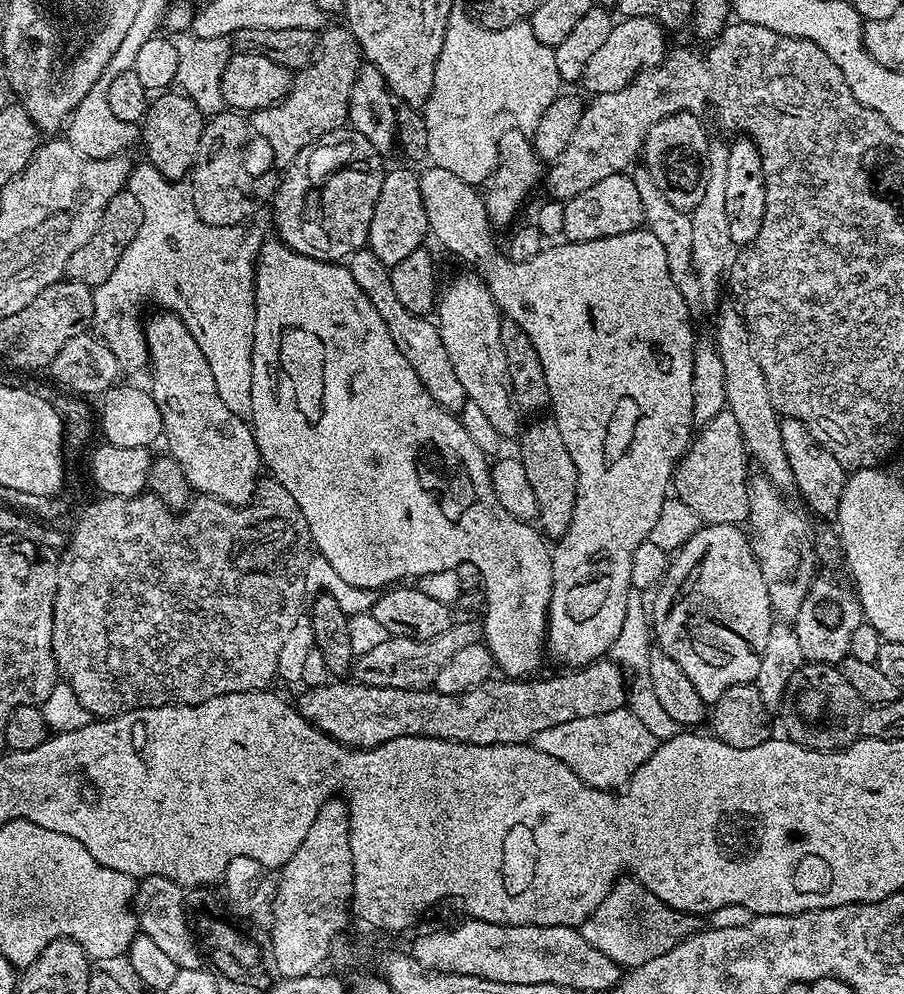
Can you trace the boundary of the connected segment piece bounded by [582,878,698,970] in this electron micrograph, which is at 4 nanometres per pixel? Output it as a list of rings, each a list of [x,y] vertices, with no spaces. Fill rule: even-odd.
[[[621,878],[616,881],[610,894],[606,894],[598,910],[594,910],[594,914],[584,921],[582,928],[588,934],[612,932],[612,960],[621,969],[631,970],[650,962],[650,958],[666,954],[666,950],[675,944],[680,944],[697,931],[698,920],[690,912],[675,912],[657,896],[647,892],[634,878]]]

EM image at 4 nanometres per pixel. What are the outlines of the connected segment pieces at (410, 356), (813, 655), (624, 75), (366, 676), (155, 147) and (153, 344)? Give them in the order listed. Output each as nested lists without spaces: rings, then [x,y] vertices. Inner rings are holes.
[[[371,250],[352,253],[346,267],[350,270],[350,274],[354,274],[354,282],[360,287],[362,294],[366,294],[366,298],[370,298],[370,302],[374,302],[374,310],[378,310],[378,314],[382,314],[382,318],[390,330],[390,338],[394,338],[394,346],[398,346],[398,354],[402,354],[406,358],[406,362],[410,362],[410,366],[414,366],[414,374],[418,374],[418,382],[422,382],[422,386],[426,386],[430,398],[434,398],[434,402],[438,402],[438,406],[442,406],[447,412],[453,414],[461,412],[468,400],[468,395],[466,390],[462,390],[462,382],[458,382],[458,374],[454,374],[454,366],[450,366],[450,354],[446,354],[446,346],[442,346],[442,334],[439,327],[433,321],[431,324],[431,319],[410,314],[410,310],[406,310],[406,306],[402,306],[402,301],[394,295],[394,282],[389,265],[383,264]]]
[[[820,574],[812,581],[806,598],[802,598],[802,606],[798,608],[794,627],[798,646],[802,646],[805,661],[839,666],[849,655],[850,640],[854,630],[865,619],[864,611],[860,605],[860,597],[847,583],[845,584],[839,584],[838,581]]]
[[[630,16],[613,23],[610,38],[592,55],[586,65],[583,87],[589,88],[589,93],[613,92],[622,90],[640,72],[647,72],[649,68],[656,68],[664,61],[666,47],[664,48],[665,29],[657,20],[649,16]]]
[[[475,620],[461,624],[453,622],[451,626],[438,638],[429,640],[411,640],[401,636],[389,636],[386,642],[382,642],[375,650],[355,657],[354,676],[359,683],[378,686],[379,688],[397,688],[398,690],[422,690],[431,689],[438,678],[438,670],[458,654],[458,650],[471,644],[481,643],[481,625]]]
[[[165,90],[149,103],[139,123],[139,143],[148,155],[147,163],[168,180],[183,181],[198,158],[198,142],[202,142],[205,116],[191,98],[179,90]]]
[[[160,310],[157,313],[157,316],[149,318],[148,325],[143,325],[142,335],[150,369],[152,368],[150,391],[158,406],[158,414],[162,416],[162,436],[165,441],[168,439],[167,451],[186,474],[190,488],[199,495],[212,496],[215,500],[233,506],[251,505],[258,492],[256,479],[259,478],[260,472],[262,473],[262,461],[249,421],[234,414],[234,410],[230,410],[230,406],[222,402],[218,386],[214,386],[214,374],[210,374],[210,362],[206,362],[188,327],[171,312]]]

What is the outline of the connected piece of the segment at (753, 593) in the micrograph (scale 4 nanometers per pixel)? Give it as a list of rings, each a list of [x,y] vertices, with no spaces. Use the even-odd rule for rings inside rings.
[[[704,524],[671,557],[668,573],[664,575],[664,581],[658,585],[656,594],[656,601],[653,604],[651,601],[650,604],[650,624],[654,629],[655,643],[658,645],[659,651],[664,652],[670,658],[674,658],[674,662],[678,662],[678,666],[682,666],[686,678],[690,678],[690,682],[694,682],[694,690],[698,690],[698,694],[702,694],[702,698],[706,702],[716,701],[723,692],[730,690],[730,686],[751,684],[755,681],[758,666],[762,666],[762,658],[766,650],[766,638],[770,638],[774,613],[770,606],[770,594],[766,590],[766,578],[762,578],[762,570],[758,566],[755,554],[752,553],[752,542],[749,533],[743,527],[735,524]]]

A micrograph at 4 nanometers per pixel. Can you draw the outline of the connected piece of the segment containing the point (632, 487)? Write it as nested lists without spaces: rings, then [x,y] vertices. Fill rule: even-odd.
[[[428,166],[425,172],[419,173],[422,202],[426,206],[426,222],[431,239],[436,239],[448,252],[453,252],[460,260],[465,260],[474,269],[490,290],[494,302],[507,319],[518,322],[522,330],[534,342],[534,350],[538,350],[538,358],[542,361],[542,374],[546,374],[546,386],[550,386],[550,416],[555,420],[558,431],[562,434],[562,442],[566,442],[566,450],[570,458],[574,458],[574,470],[578,470],[576,483],[576,501],[574,514],[568,527],[568,533],[559,537],[551,545],[552,553],[552,593],[548,607],[548,631],[546,648],[556,655],[556,660],[564,666],[583,666],[593,664],[595,660],[607,657],[614,646],[614,638],[622,630],[622,622],[626,618],[626,602],[628,593],[633,591],[630,582],[630,561],[634,558],[634,550],[647,540],[650,530],[654,530],[654,522],[658,522],[658,514],[662,514],[662,502],[669,499],[670,485],[674,480],[676,465],[680,457],[688,450],[694,439],[694,390],[692,389],[692,340],[693,317],[688,311],[682,294],[678,294],[678,286],[670,282],[670,270],[666,270],[666,254],[658,238],[647,230],[637,230],[618,234],[614,238],[598,238],[594,242],[556,242],[546,246],[538,254],[538,258],[530,258],[530,262],[514,262],[492,241],[494,227],[488,220],[484,196],[473,185],[462,182],[458,174],[450,174],[450,170],[442,170]]]

